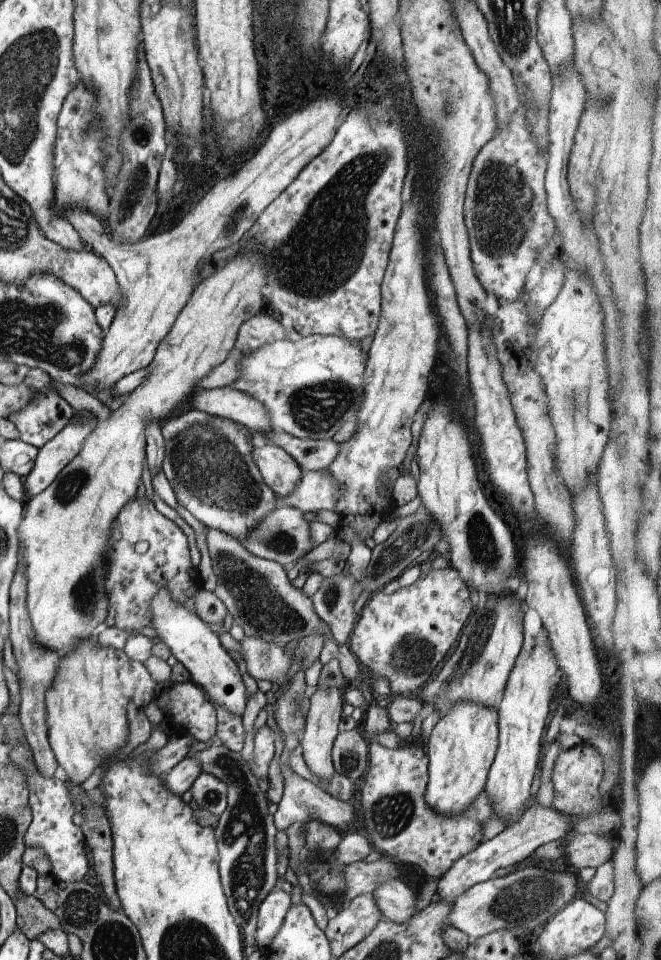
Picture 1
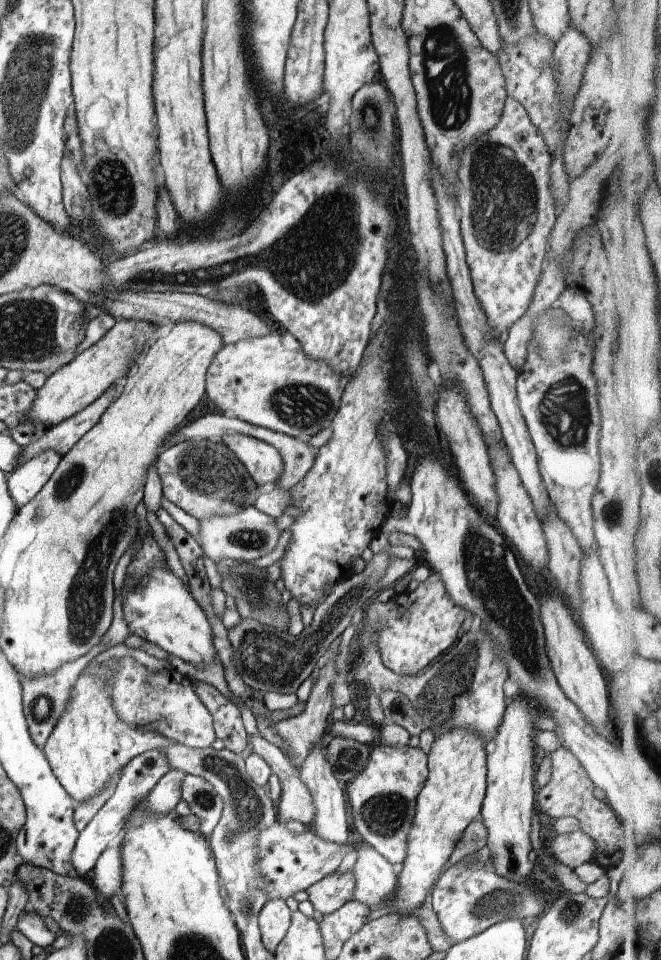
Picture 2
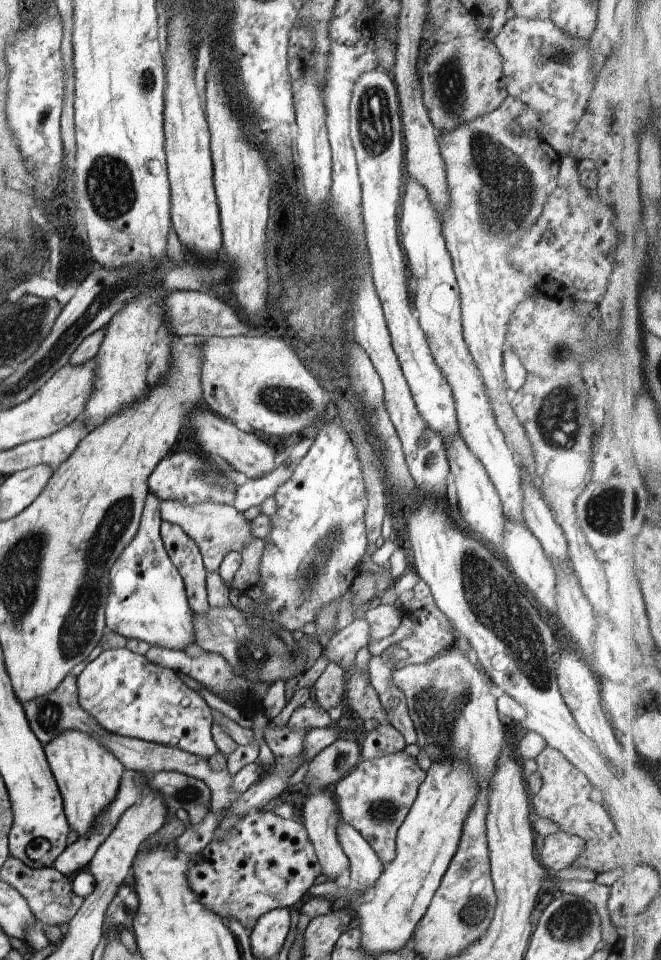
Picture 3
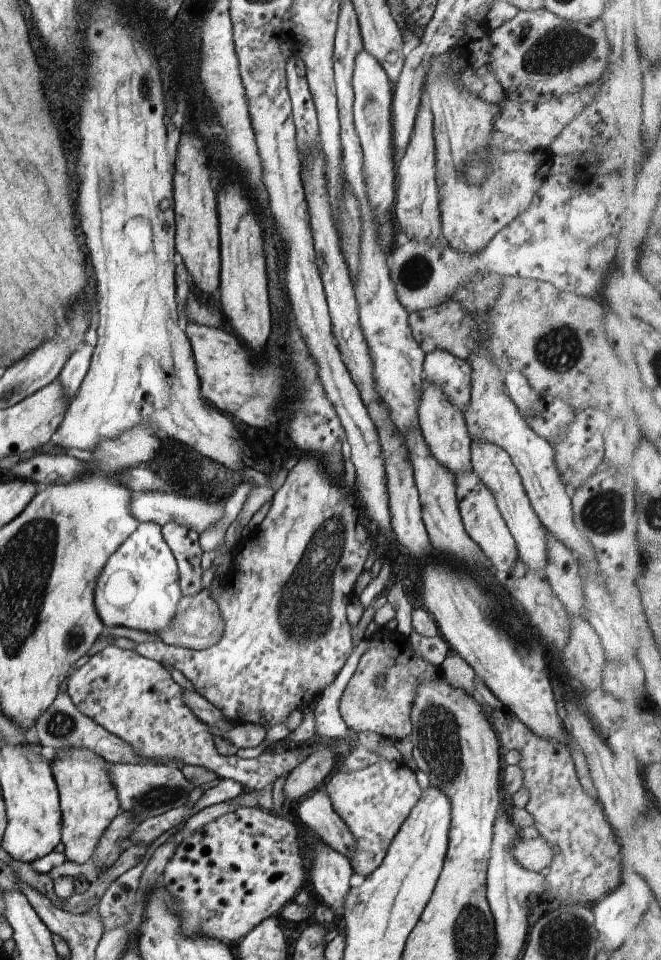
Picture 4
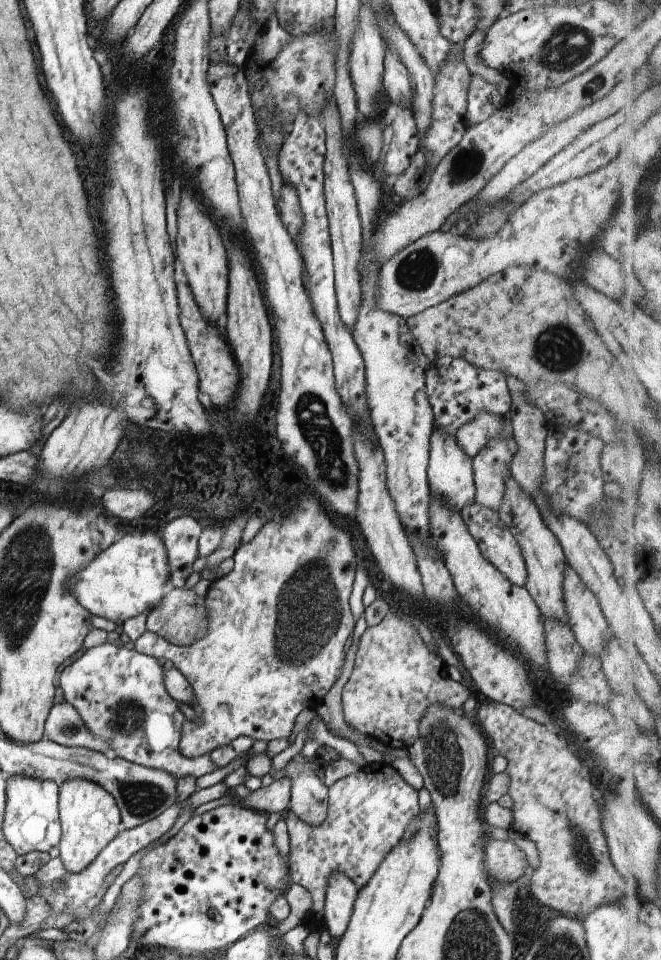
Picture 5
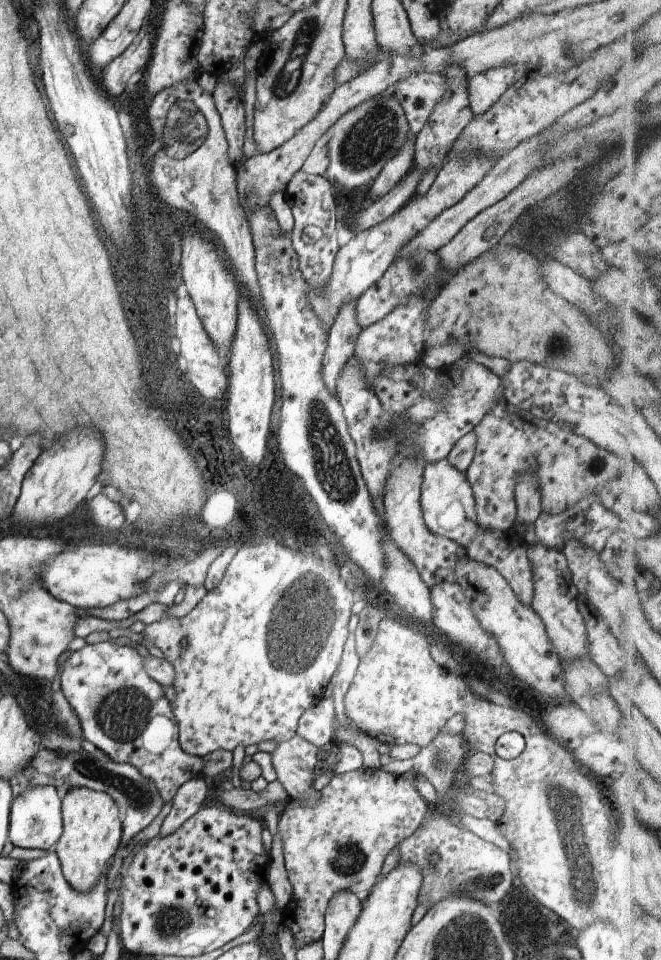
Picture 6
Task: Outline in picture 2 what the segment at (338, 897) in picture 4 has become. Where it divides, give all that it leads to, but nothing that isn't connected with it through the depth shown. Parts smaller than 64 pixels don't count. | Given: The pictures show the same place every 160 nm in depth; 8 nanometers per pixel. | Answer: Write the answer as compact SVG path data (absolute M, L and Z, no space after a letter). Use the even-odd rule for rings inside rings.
M321 740L318 742L318 745L310 751L310 754L308 754L306 760L302 763L301 769L299 769L300 778L309 788L315 806L314 820L310 829L321 839L339 845L346 845L348 844L349 829L348 820L346 820L346 800L344 800L344 790L340 789L338 780L333 775L332 767L330 766L326 755L322 754L320 744Z

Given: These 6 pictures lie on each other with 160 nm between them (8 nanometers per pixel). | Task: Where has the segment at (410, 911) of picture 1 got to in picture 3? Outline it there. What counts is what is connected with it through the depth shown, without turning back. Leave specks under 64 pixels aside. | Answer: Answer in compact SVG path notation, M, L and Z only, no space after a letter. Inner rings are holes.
M340 820L336 826L336 838L340 842L340 848L349 859L351 882L346 896L333 901L332 910L347 907L350 904L348 894L362 894L368 888L372 888L376 880L382 876L382 870L386 866L378 860L370 844L364 840L354 826Z

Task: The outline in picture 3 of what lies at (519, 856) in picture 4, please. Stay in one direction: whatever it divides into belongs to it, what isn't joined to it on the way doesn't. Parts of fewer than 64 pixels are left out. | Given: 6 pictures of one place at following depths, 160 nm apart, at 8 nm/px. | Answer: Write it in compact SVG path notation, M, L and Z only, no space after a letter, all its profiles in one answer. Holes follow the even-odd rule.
M559 831L544 838L543 847L536 851L537 859L543 868L559 871L578 860L584 849L584 840Z

